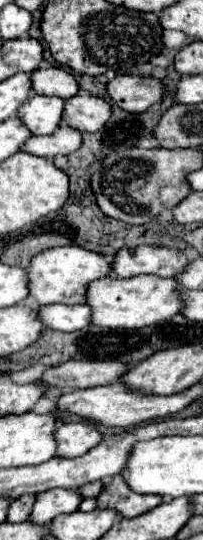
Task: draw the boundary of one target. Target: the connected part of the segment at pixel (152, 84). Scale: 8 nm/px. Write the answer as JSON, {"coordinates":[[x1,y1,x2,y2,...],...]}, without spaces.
{"coordinates":[[121,74,107,84,107,94,121,110,129,114,139,114,145,112,151,104,161,102,163,84,155,78]]}

